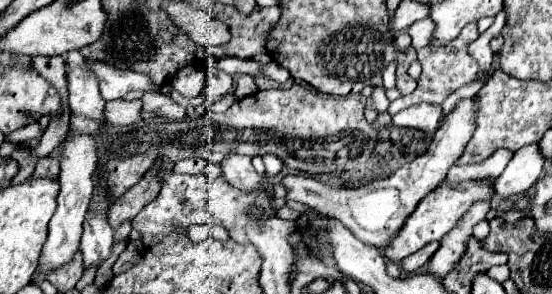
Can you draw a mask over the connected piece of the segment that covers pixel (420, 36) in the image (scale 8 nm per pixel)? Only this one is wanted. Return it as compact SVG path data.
M419 20L407 30L411 34L411 38L413 38L413 48L427 46L427 40L431 38L431 28L433 28L431 20Z

